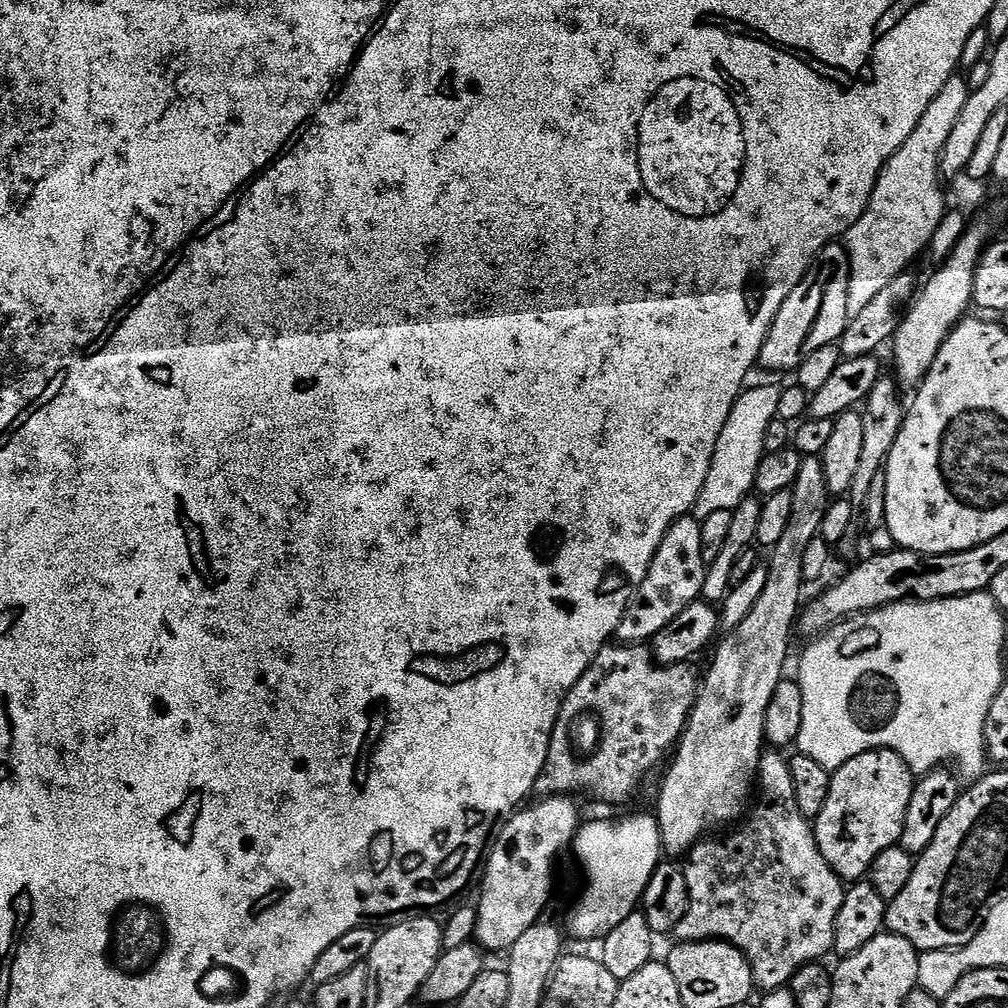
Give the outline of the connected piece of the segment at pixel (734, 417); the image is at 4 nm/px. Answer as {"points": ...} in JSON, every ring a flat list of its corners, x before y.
{"points":[[760,384,751,388,741,392,730,410,730,418,726,418,726,426,722,426,722,434,710,462,710,474,706,474,706,482,696,499,694,515,699,521,710,518,710,514,717,510,733,513,743,500,753,495,758,466,766,454,766,430,770,422,778,419,776,411,782,388,776,384]]}

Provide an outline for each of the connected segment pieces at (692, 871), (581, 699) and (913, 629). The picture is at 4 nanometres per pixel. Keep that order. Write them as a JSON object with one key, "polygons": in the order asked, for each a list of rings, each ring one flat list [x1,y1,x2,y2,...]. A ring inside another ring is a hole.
{"polygons":[[[765,751,760,758,758,795,746,819,735,829,737,832,729,840,701,839,688,853,682,867,690,906,686,910,686,918,678,922,674,933,680,942,724,940,732,944,748,959,752,979,759,987,760,984,764,987,765,993,791,985,797,970,823,961,823,956,833,951,836,919,838,910,842,910,846,891,845,881,837,876,826,858,822,858,809,817,798,810,788,761,789,757,783,751]],[[623,642,613,643,611,646,605,646,603,650,596,656,596,660,588,669,586,674,582,674,582,678,578,678,576,685,568,691,568,696,564,700,564,704,560,707,560,716,556,720,556,725,552,731,550,738,550,746,546,754,546,762,542,766,542,774,538,774,536,779,536,786,534,789,537,797,543,798,545,796,572,796,581,792,584,796,589,796,592,800,601,800,604,804,624,804,640,787,644,784,644,779,659,766,660,763,665,763,664,755,671,753,673,749,679,745,680,737,684,735,684,730,688,726,688,716,692,712,692,708,696,705,696,698,702,683,701,677,696,676,696,672,692,669,691,663,687,664,658,664,656,657,652,655,651,647,644,644,626,644],[591,714,600,723,600,743,593,751,581,758,578,755,578,749,573,743,573,729,574,725,581,717,587,717]],[[987,591,975,592,969,596,955,596,949,600,917,600,887,604,885,608,876,608,872,612,862,612,858,616,849,616,838,624,832,625,823,636,813,639,812,644,804,652,800,660,800,676,798,683,802,690,802,730,798,734,795,747,799,755,814,758,818,766,835,770,841,768,850,758,858,758,858,754,869,752,875,748,893,748,905,762,913,774,927,774,939,769,947,760,957,760,959,771,971,778,985,775,986,749,984,746,984,727,990,714,990,706,1000,693,1002,682,1006,679,1004,672,1004,620,1005,613,989,596]]]}

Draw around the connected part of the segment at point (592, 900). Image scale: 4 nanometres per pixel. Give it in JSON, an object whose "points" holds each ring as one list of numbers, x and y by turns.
{"points":[[649,814,649,816,628,816,625,818,625,820,614,821,613,824,611,824,611,822,608,820,592,820,589,822,589,824,588,821,581,823,579,830,576,831,576,838,574,841,574,853,575,852,577,858,580,859,581,866,584,867,584,876,586,879,588,879,588,885,586,885,584,888,584,897,581,898,580,905,578,905,577,908,574,909,572,912,572,921,569,922,568,924,569,929,567,928,567,931,570,933,570,936,571,936,570,931,572,931,572,936,576,940,596,940,596,942,600,942,603,941,605,936,608,936,610,934,610,930,614,930,614,926,618,926,618,922,622,922,622,918,626,918,627,916,629,916,630,913,637,911,638,905,644,899,644,891,646,890,646,886,650,882,650,878,654,874,654,870,656,869,656,867,658,867,658,865,660,865,660,863,662,863,662,845,660,843,660,821,659,819,657,819,655,815]]}

